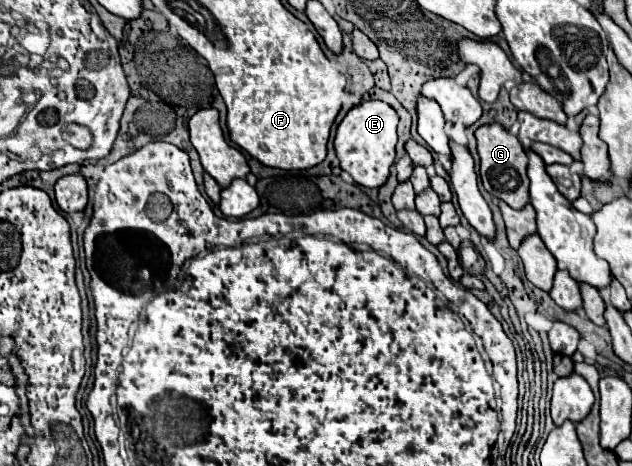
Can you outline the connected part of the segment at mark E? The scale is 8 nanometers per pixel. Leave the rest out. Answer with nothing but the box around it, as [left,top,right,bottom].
[336,100,398,188]

